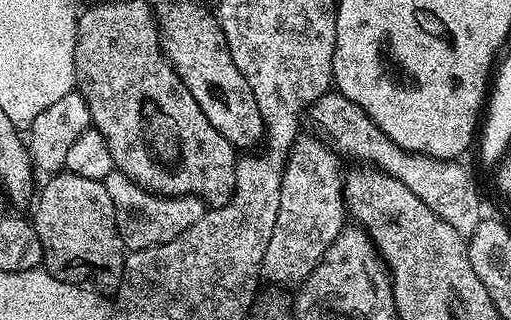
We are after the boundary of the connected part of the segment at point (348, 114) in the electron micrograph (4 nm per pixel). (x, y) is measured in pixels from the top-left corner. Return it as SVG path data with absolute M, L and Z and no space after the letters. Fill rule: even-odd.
M336 91L323 94L314 105L310 105L307 117L310 117L322 129L320 132L324 140L336 149L338 154L346 158L347 156L354 157L357 160L354 162L372 165L382 169L387 175L399 179L403 187L419 195L419 199L423 199L423 203L427 203L427 207L431 207L431 211L435 211L439 219L445 219L447 223L451 223L455 231L468 235L475 231L475 227L479 227L483 219L481 197L477 194L477 185L473 182L472 175L461 166L460 160L444 161L407 152L403 147L391 143L391 139L387 139L387 135L379 131L371 115L363 111L363 107L351 103L347 95Z

